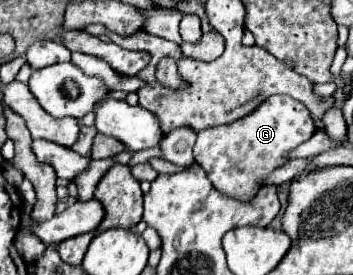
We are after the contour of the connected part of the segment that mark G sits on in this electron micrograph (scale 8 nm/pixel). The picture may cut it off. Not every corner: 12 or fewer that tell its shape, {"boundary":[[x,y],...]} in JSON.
{"boundary":[[270,96],[196,136],[212,186],[252,200],[314,134],[310,112]]}

